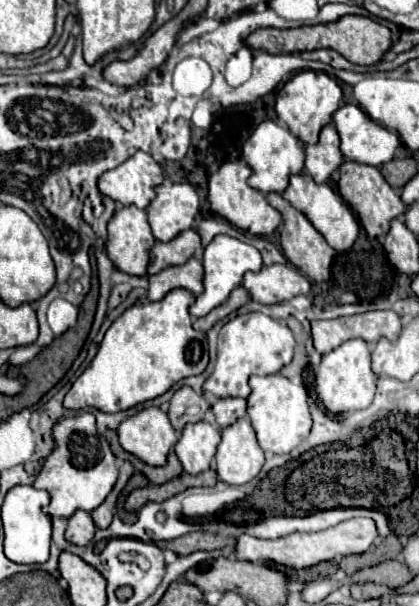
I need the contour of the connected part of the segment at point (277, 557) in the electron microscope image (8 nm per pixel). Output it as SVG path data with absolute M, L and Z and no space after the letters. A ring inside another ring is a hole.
M358 517L358 519L344 521L332 529L324 529L324 531L316 531L316 533L290 533L280 539L256 539L250 535L240 535L234 553L240 561L272 561L276 565L304 569L304 567L312 567L322 561L338 561L344 555L364 553L370 549L376 535L378 533L376 533L374 521Z

